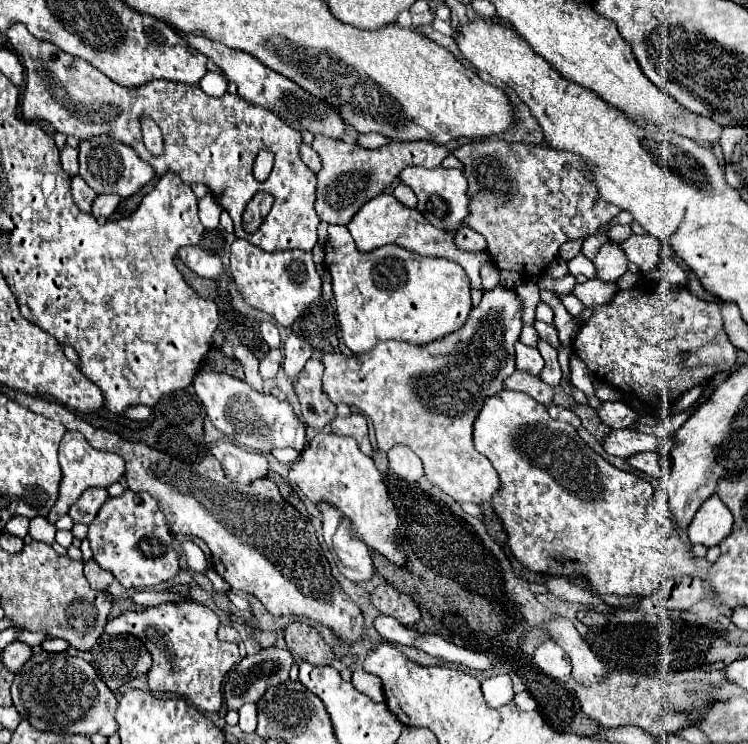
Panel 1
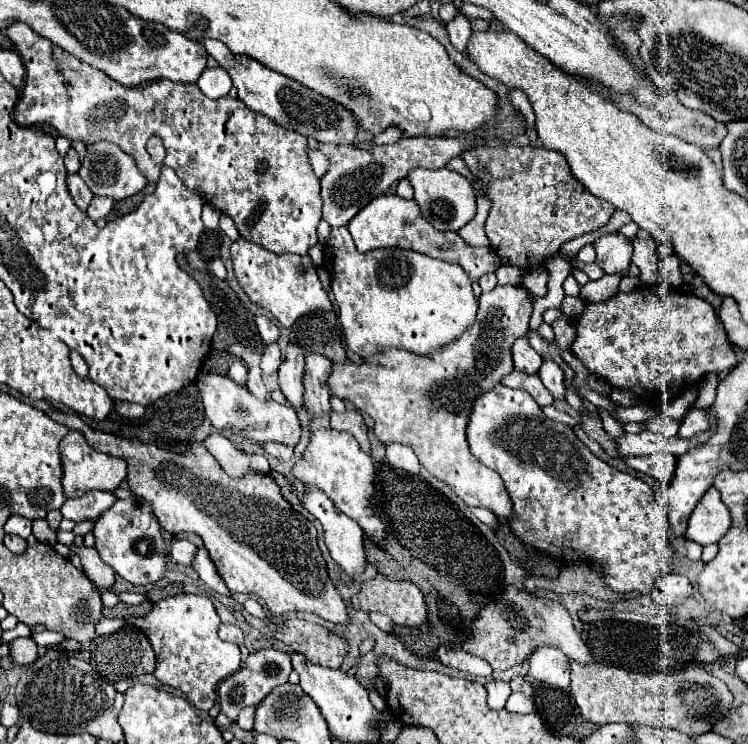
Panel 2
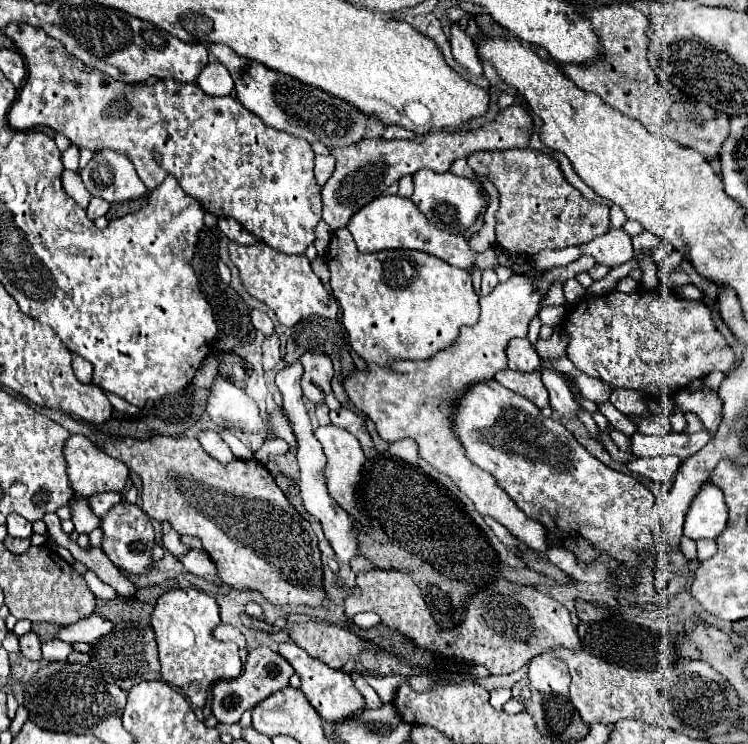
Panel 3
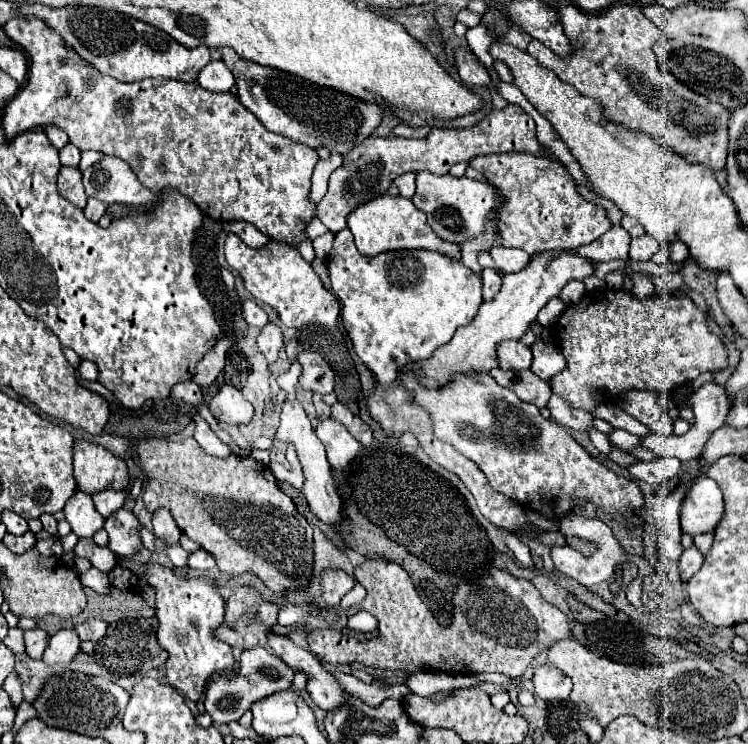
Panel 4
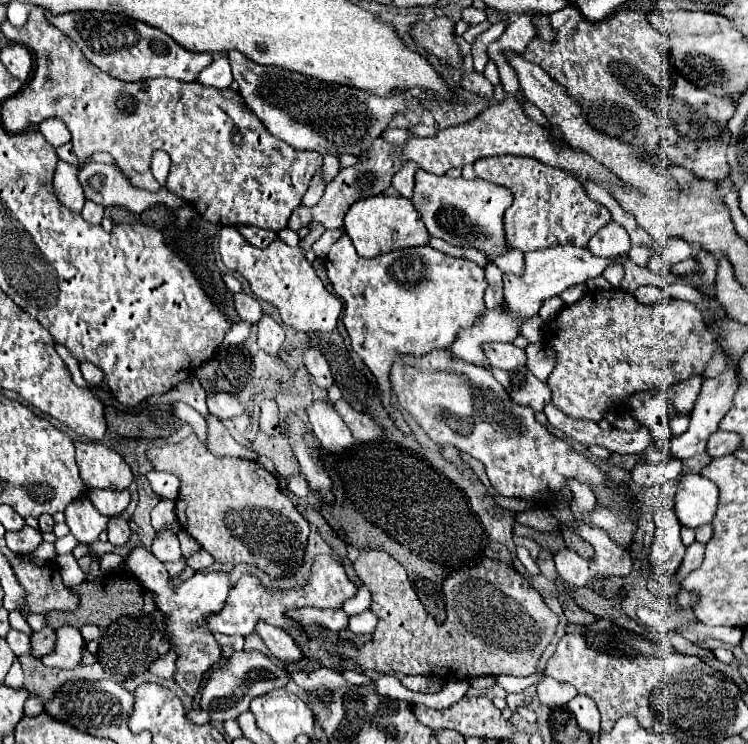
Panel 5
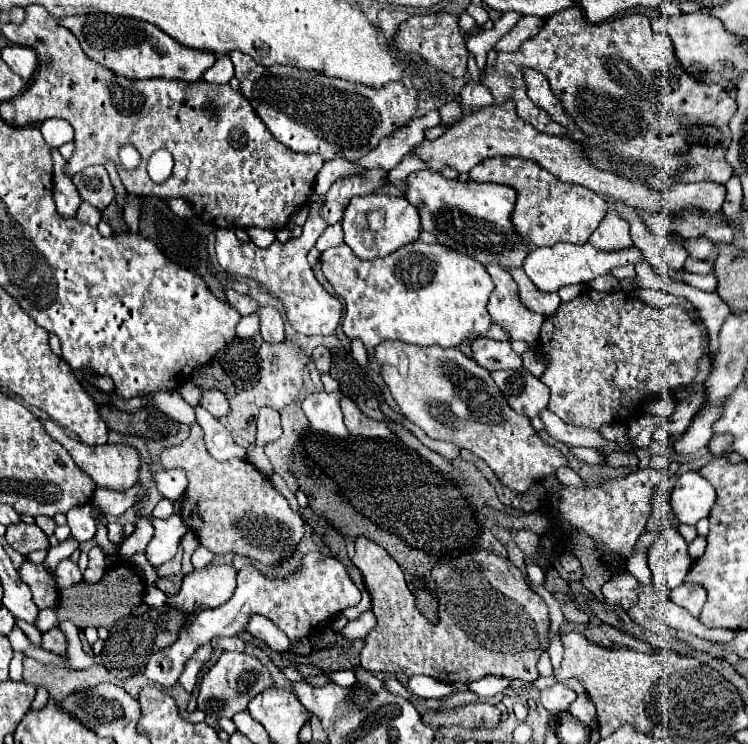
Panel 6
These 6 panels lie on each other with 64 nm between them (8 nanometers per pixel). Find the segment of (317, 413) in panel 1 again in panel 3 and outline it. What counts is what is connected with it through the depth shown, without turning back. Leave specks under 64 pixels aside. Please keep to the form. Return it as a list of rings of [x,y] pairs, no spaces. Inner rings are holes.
[[[312,352],[302,354],[300,362],[304,366],[304,374],[302,374],[304,396],[314,404],[324,402],[324,396],[332,392],[330,388],[330,382],[334,376],[332,362],[326,356],[312,354]]]

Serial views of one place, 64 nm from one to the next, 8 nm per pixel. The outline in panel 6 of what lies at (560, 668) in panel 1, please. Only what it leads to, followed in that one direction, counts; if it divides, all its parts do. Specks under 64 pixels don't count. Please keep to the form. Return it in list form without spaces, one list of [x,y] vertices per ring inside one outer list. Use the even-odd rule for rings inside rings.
[[[556,684],[556,686],[552,686],[550,690],[544,690],[544,692],[542,692],[540,704],[542,704],[552,716],[556,716],[556,714],[560,714],[560,712],[568,712],[568,710],[570,710],[570,704],[574,702],[574,698],[576,698],[576,694],[574,694],[570,688],[566,688],[564,684]]]

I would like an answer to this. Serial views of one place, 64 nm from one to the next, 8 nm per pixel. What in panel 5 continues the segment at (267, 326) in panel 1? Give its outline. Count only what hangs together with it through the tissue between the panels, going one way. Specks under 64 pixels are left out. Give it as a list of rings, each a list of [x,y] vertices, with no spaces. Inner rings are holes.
[[[244,292],[242,294],[234,294],[234,308],[236,308],[238,316],[242,320],[246,320],[246,322],[254,322],[256,324],[260,320],[260,316],[262,316],[262,308],[260,308],[258,300],[248,296],[248,294],[244,294]]]

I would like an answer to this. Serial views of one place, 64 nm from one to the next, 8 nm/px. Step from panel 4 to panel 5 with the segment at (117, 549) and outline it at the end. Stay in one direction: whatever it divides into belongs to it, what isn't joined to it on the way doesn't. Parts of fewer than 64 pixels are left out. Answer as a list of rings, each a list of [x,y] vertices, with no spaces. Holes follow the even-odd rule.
[[[120,516],[112,518],[112,520],[108,522],[108,540],[110,540],[112,544],[120,546],[120,544],[126,544],[126,542],[128,542],[128,538],[130,538],[128,522],[126,522],[126,520],[122,520]]]

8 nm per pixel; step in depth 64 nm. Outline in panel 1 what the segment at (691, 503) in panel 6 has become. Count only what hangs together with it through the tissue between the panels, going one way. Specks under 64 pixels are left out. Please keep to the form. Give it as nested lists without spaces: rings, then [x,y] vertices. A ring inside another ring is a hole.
[[[714,494],[694,514],[688,526],[688,538],[692,544],[714,546],[720,544],[732,530],[732,514],[726,504]]]

